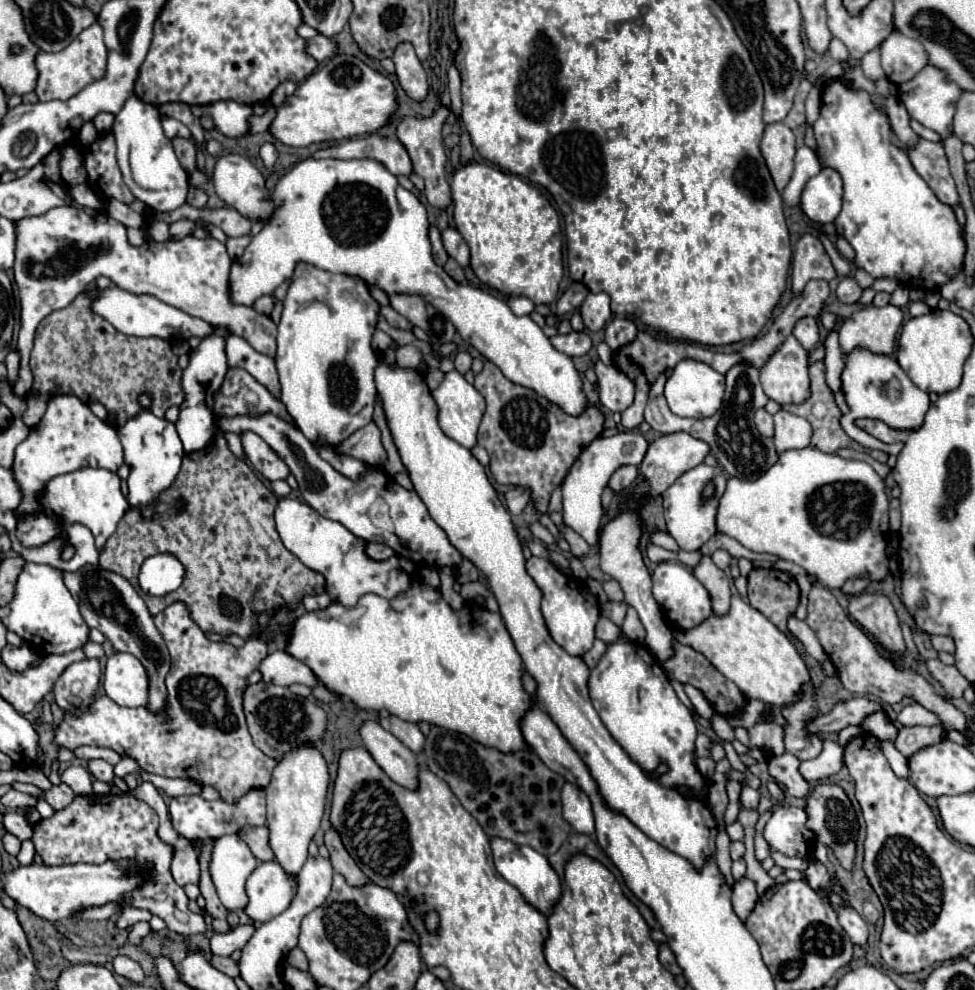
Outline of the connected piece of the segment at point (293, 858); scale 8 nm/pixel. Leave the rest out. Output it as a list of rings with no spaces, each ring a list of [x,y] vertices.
[[[301,745],[301,749],[293,749],[293,753],[285,753],[279,759],[277,767],[271,773],[271,785],[265,789],[267,793],[267,827],[271,831],[269,843],[275,851],[275,859],[281,867],[293,875],[299,873],[307,859],[307,847],[313,835],[319,829],[325,797],[329,787],[329,771],[325,757],[315,745]]]

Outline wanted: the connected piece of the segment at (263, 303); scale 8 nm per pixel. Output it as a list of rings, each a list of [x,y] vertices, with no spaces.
[[[263,295],[263,297],[259,297],[259,299],[253,303],[253,309],[255,309],[257,313],[269,315],[271,309],[273,309],[273,297],[271,297],[271,295]]]

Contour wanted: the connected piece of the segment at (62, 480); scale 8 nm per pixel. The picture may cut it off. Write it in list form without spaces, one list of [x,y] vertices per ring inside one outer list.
[[[91,467],[49,479],[43,487],[41,503],[67,523],[81,523],[89,527],[99,551],[105,547],[105,541],[115,533],[117,523],[129,509],[129,503],[119,487],[119,475],[107,469],[91,469]]]

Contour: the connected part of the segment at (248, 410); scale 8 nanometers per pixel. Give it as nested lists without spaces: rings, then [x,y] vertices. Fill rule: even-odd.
[[[229,369],[221,391],[215,395],[215,413],[219,417],[273,413],[287,423],[293,423],[285,405],[277,401],[261,383],[257,383],[245,369]]]

